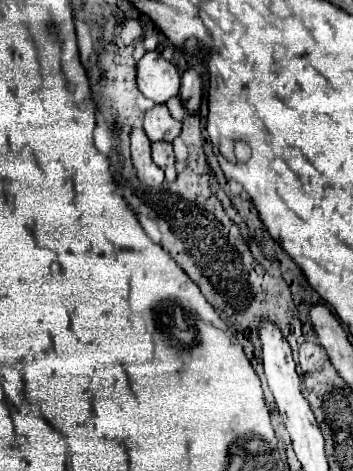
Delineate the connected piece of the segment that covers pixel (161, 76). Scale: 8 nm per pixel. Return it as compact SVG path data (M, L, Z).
M156 50L146 52L136 62L136 82L138 90L156 104L166 104L180 90L180 76L176 66L164 60Z

